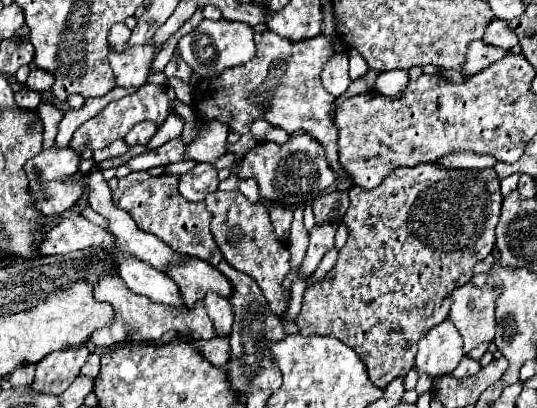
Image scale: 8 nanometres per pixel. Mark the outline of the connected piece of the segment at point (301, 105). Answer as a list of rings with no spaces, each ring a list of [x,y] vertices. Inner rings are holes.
[[[265,30],[263,34],[255,34],[255,46],[257,54],[251,58],[251,62],[243,66],[233,66],[231,70],[223,70],[219,78],[203,78],[195,84],[193,92],[193,108],[201,122],[213,122],[219,120],[229,126],[229,132],[235,130],[237,134],[247,134],[251,130],[251,124],[255,120],[267,120],[271,126],[283,128],[289,134],[289,126],[299,126],[307,130],[327,152],[327,160],[337,174],[337,188],[349,190],[351,184],[343,174],[343,168],[337,158],[337,128],[331,118],[331,110],[335,106],[335,98],[323,88],[321,84],[321,68],[327,62],[327,58],[333,54],[333,44],[325,36],[315,36],[305,42],[287,42],[287,38],[279,38],[279,34],[271,34],[271,30]]]

